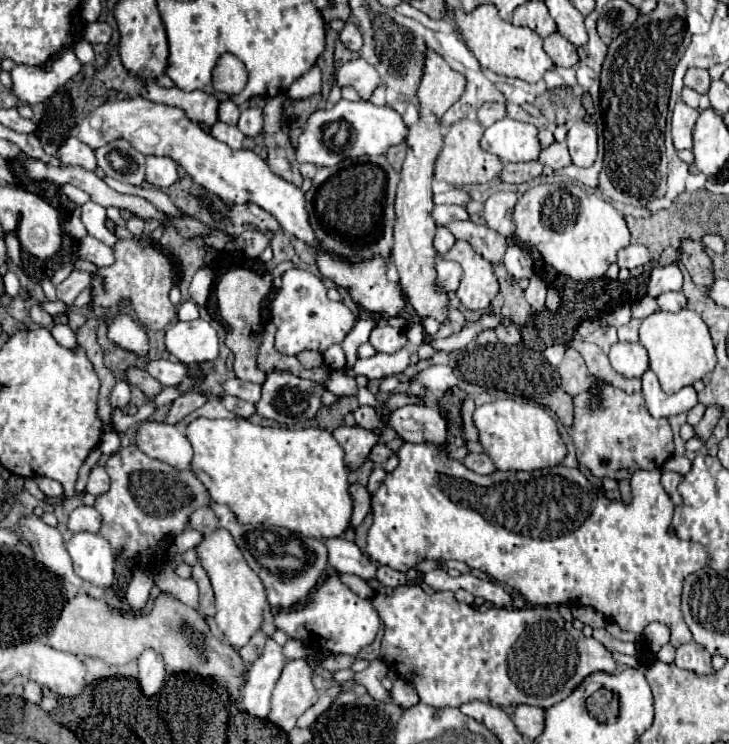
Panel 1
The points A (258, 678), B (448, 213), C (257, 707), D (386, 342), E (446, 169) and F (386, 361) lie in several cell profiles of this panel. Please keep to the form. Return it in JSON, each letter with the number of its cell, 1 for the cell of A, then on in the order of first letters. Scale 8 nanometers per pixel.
{"A":1,"B":2,"C":1,"D":3,"E":4,"F":5}

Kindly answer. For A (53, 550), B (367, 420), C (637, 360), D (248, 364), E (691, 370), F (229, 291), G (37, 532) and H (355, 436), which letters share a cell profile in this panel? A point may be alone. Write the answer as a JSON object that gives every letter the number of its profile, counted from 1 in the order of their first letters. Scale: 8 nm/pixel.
{"A":1,"B":2,"C":3,"D":4,"E":5,"F":4,"G":1,"H":6}

